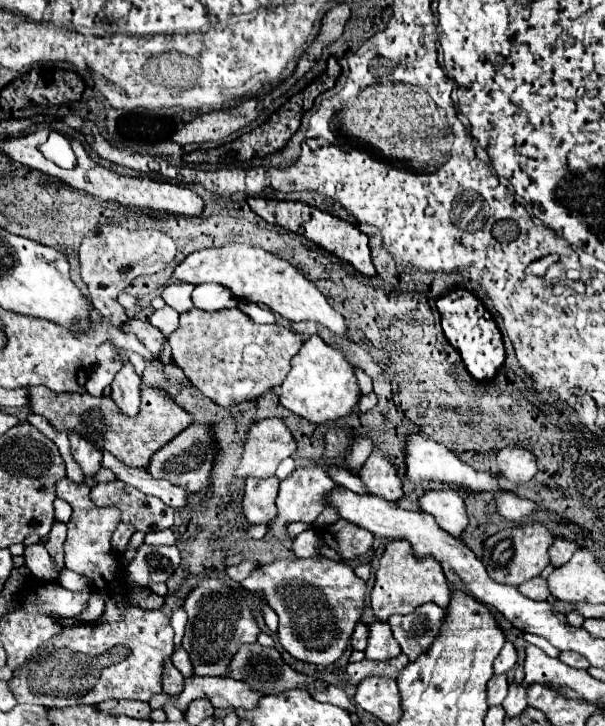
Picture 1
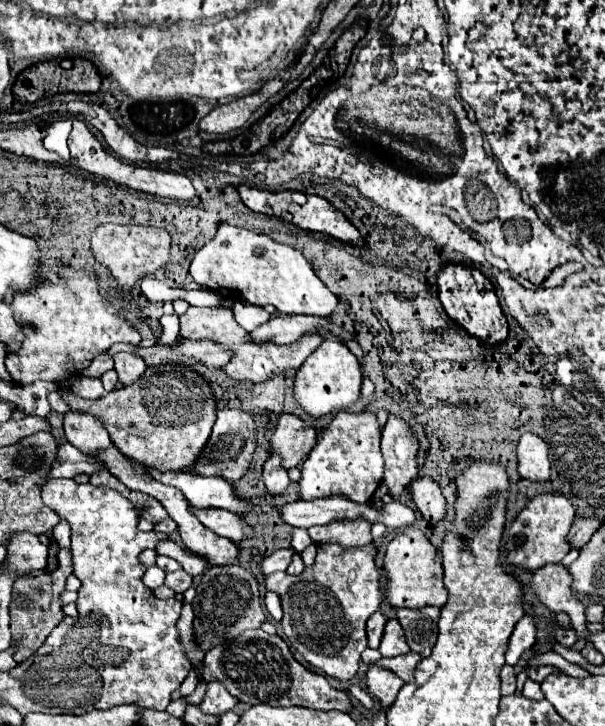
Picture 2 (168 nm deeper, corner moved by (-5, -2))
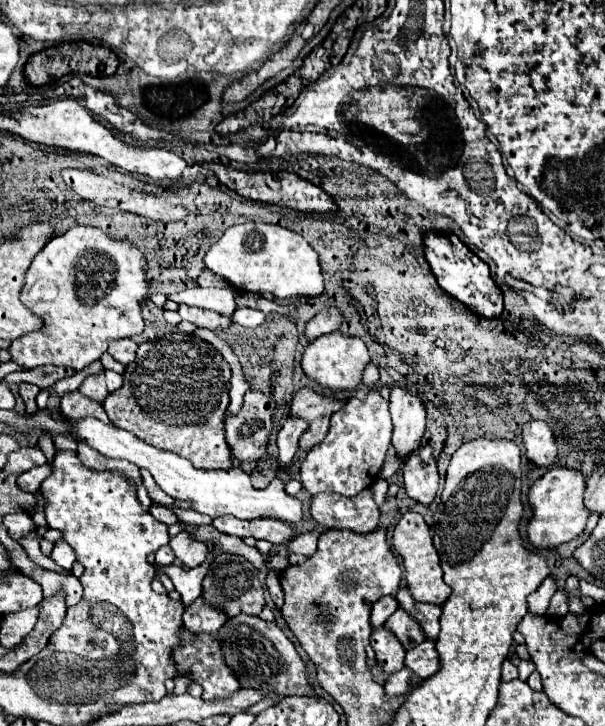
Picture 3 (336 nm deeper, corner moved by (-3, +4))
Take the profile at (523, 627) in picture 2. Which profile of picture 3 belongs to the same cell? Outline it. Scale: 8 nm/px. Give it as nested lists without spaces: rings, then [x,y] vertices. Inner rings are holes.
[[[544,579],[544,583],[526,599],[528,601],[528,613],[534,613],[534,615],[544,615],[546,609],[548,609],[548,601],[550,597],[554,595],[556,591],[556,583],[554,579]]]

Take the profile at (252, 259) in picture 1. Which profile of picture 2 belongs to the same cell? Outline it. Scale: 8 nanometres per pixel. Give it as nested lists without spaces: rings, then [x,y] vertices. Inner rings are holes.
[[[226,223],[220,225],[216,237],[196,253],[190,265],[190,275],[196,283],[222,297],[260,307],[274,305],[284,315],[314,315],[328,319],[338,305],[338,297],[316,277],[302,251],[278,243],[264,233]]]

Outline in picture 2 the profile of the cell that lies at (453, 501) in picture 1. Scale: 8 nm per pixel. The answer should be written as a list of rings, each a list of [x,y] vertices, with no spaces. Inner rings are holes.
[[[420,475],[420,477],[412,479],[410,491],[412,491],[412,501],[416,503],[418,511],[422,513],[422,517],[430,525],[436,525],[438,521],[444,519],[444,515],[446,515],[446,499],[442,497],[440,485],[432,477]]]

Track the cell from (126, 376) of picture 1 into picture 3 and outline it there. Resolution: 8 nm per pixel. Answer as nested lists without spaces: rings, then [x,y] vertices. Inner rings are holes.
[[[116,339],[112,341],[112,345],[108,347],[108,353],[122,365],[128,365],[134,361],[136,357],[136,349],[138,345],[132,339]]]

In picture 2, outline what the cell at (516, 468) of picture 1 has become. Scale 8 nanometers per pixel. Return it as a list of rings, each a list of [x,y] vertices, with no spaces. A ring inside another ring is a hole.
[[[524,433],[518,443],[518,473],[524,479],[544,483],[550,477],[548,445],[536,433]]]

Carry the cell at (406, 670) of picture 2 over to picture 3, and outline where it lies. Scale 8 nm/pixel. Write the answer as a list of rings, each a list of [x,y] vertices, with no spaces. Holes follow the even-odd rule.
[[[424,641],[416,647],[412,647],[406,653],[406,661],[404,665],[418,675],[420,679],[430,677],[430,673],[436,673],[438,667],[438,657],[436,657],[436,649],[434,649],[434,641]]]

